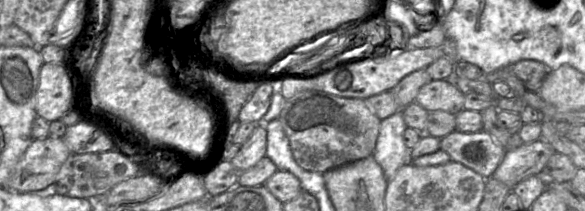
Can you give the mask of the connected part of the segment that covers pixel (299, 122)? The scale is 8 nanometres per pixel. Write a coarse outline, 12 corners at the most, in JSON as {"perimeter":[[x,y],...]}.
{"perimeter":[[317,90],[278,119],[296,163],[319,173],[371,156],[365,100]]}

